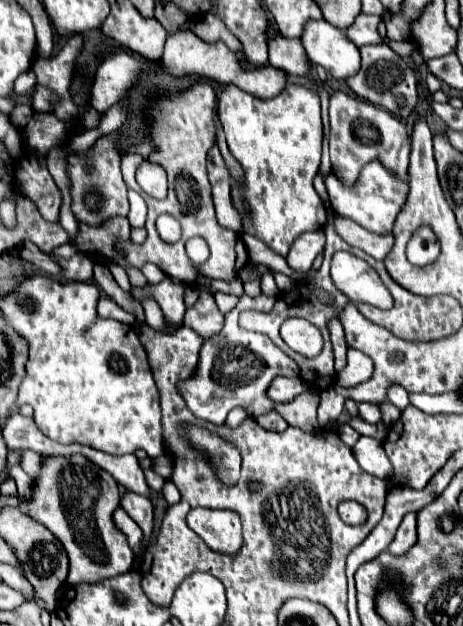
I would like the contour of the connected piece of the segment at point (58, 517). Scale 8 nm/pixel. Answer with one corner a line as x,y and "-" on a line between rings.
83,455
45,457
41,475
33,487
33,501
25,505
27,515
45,525
65,547
69,555
67,583
97,583
105,577
127,573
133,565
133,551
125,535
113,523
113,511
119,507
117,481
95,467

